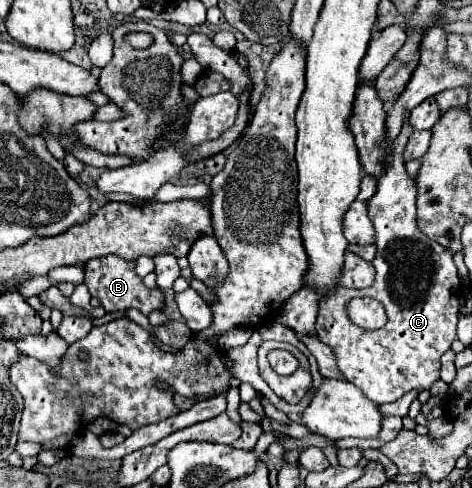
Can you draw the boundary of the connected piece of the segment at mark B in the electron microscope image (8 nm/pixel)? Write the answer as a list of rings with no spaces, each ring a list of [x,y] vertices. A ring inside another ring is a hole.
[[[103,256],[103,258],[89,260],[85,264],[85,284],[91,292],[91,296],[101,300],[101,304],[107,312],[135,308],[141,314],[149,316],[153,310],[163,310],[165,308],[163,292],[159,288],[147,288],[143,284],[143,278],[139,278],[135,274],[135,264],[129,262],[129,260],[123,260],[119,256]]]

